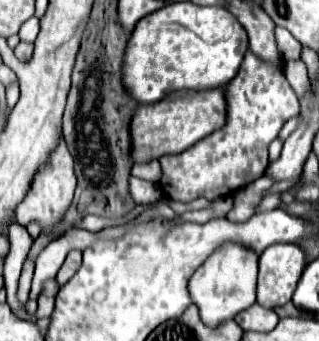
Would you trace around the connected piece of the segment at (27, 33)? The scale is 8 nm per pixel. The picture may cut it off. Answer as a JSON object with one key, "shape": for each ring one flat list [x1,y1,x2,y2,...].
{"shape":[[30,18,22,28,20,28,20,32,18,32,18,36,20,36,20,40,22,42,34,42,36,40,36,36,38,36,38,30,40,30,40,24,38,24,40,20,38,18]]}

